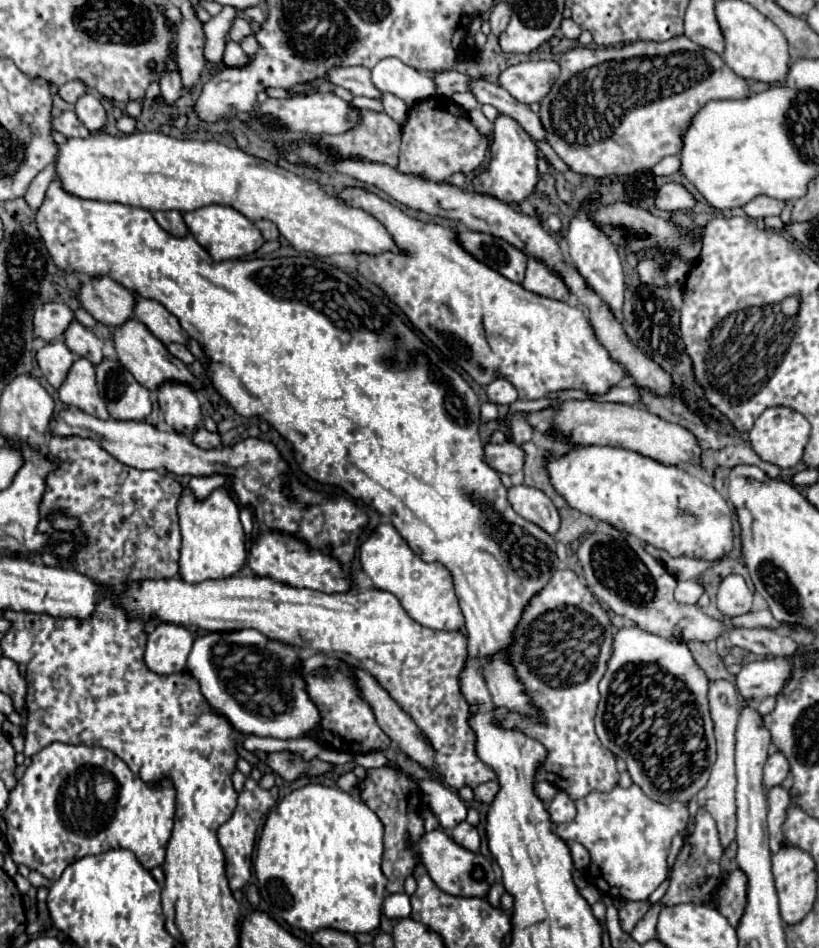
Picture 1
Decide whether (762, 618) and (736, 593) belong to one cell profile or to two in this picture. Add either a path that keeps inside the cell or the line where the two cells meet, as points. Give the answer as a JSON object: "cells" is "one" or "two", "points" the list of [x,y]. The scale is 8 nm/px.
{"cells":"two","points":[[733,626],[734,618],[744,616],[746,615],[746,613],[751,613],[755,609]]}

